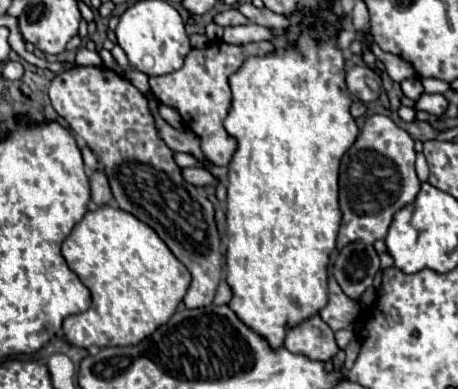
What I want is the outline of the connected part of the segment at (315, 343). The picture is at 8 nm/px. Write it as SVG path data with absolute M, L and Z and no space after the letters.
M313 317L299 327L289 329L285 337L285 349L291 353L303 353L305 357L311 357L311 361L323 363L331 361L339 353L331 327L319 317Z

